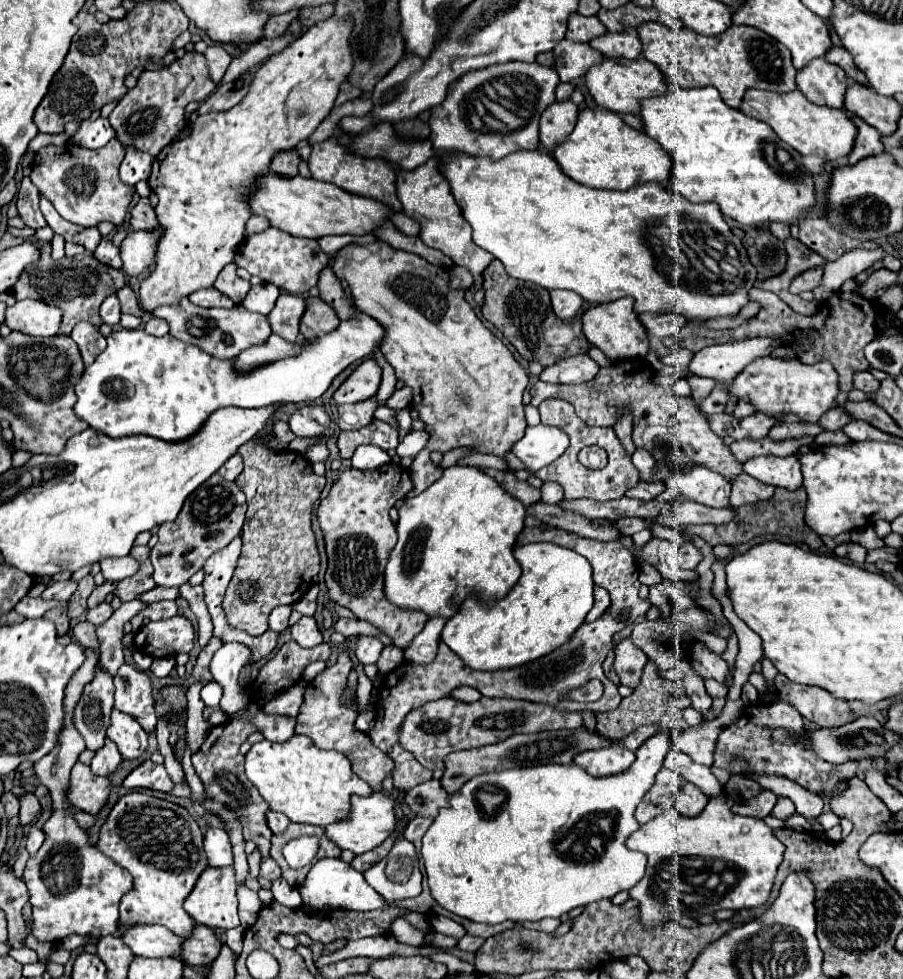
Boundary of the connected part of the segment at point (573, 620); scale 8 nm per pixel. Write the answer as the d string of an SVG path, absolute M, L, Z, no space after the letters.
M535 542L515 546L515 558L523 574L503 598L481 608L479 598L469 596L443 628L441 640L473 670L515 668L553 652L575 634L593 608L591 564L577 552Z

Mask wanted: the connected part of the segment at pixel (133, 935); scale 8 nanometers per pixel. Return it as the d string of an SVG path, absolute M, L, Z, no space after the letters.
M133 926L121 938L137 956L143 958L179 958L183 950L183 940L161 926Z

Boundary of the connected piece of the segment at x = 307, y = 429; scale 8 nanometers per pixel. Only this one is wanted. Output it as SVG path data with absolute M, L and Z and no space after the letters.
M311 404L299 408L291 416L289 426L293 434L299 438L315 438L315 436L323 436L323 432L331 426L331 418L325 412L323 404Z

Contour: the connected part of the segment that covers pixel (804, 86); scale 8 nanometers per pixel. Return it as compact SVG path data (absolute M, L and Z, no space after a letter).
M817 58L797 72L797 86L809 102L841 110L849 78L835 64L829 64L825 58Z

